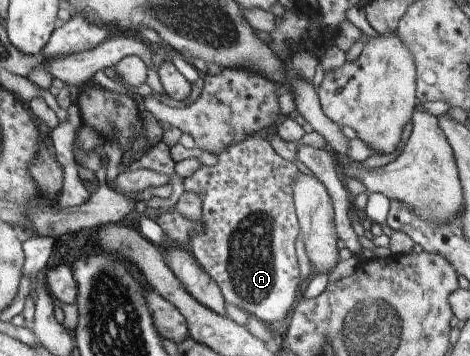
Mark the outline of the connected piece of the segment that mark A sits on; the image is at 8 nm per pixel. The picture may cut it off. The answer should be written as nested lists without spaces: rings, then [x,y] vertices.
[[[259,134],[231,143],[216,156],[215,165],[201,165],[182,182],[185,191],[205,192],[203,229],[191,233],[189,251],[217,282],[226,303],[264,323],[282,325],[301,285],[295,253],[295,241],[301,233],[293,185],[302,173],[291,157],[280,156]]]

